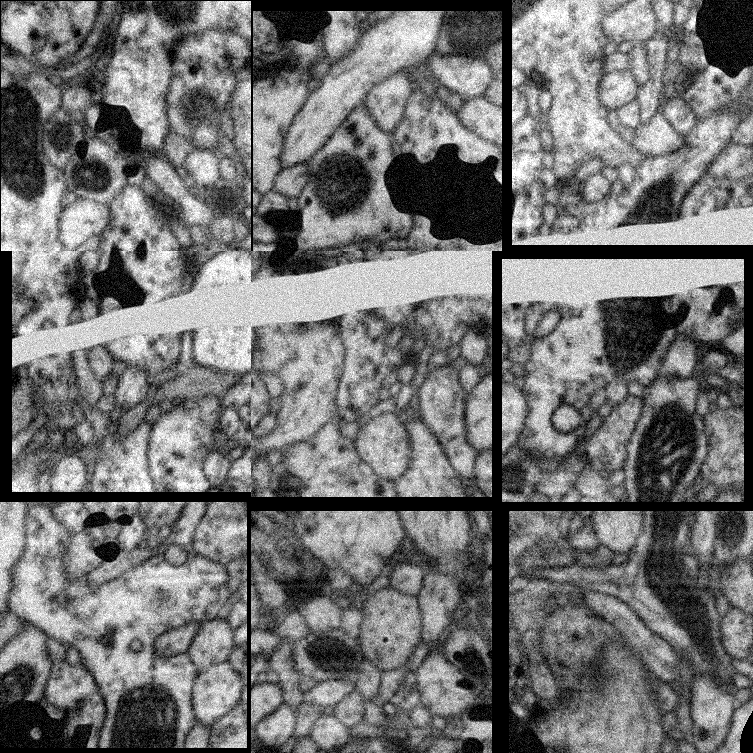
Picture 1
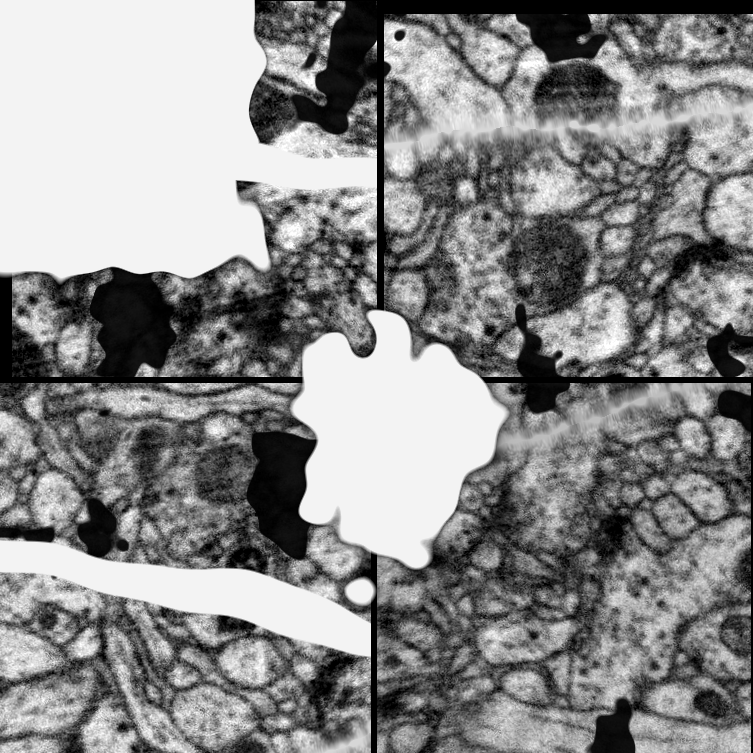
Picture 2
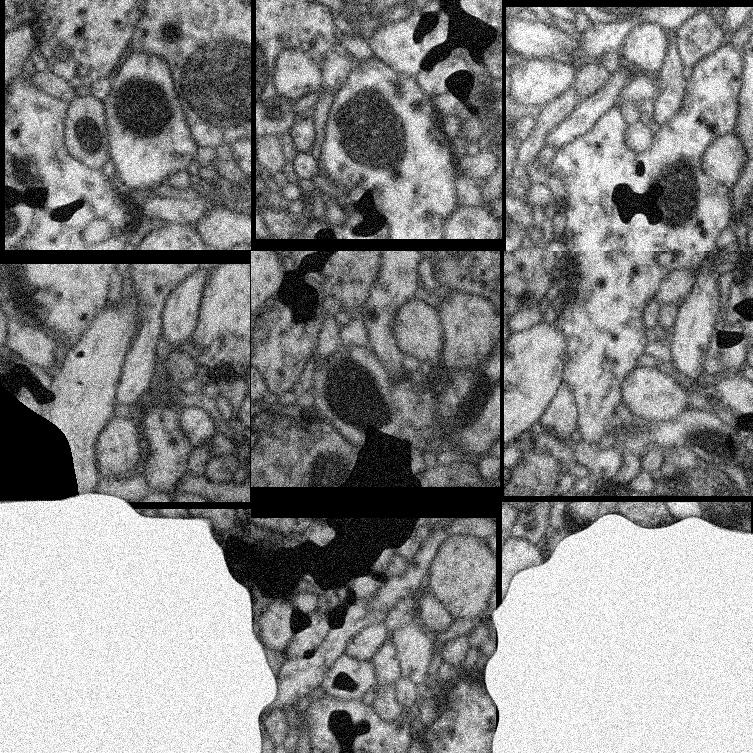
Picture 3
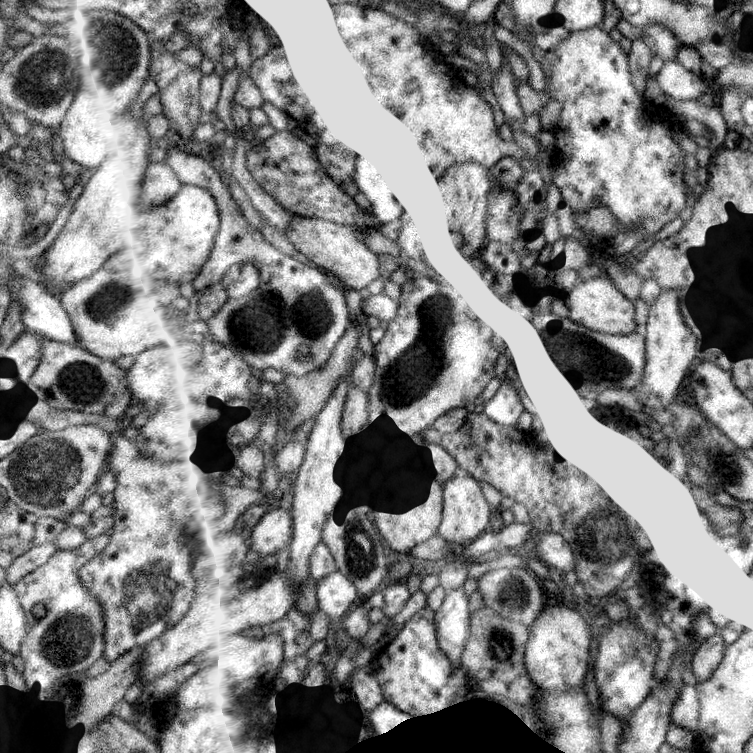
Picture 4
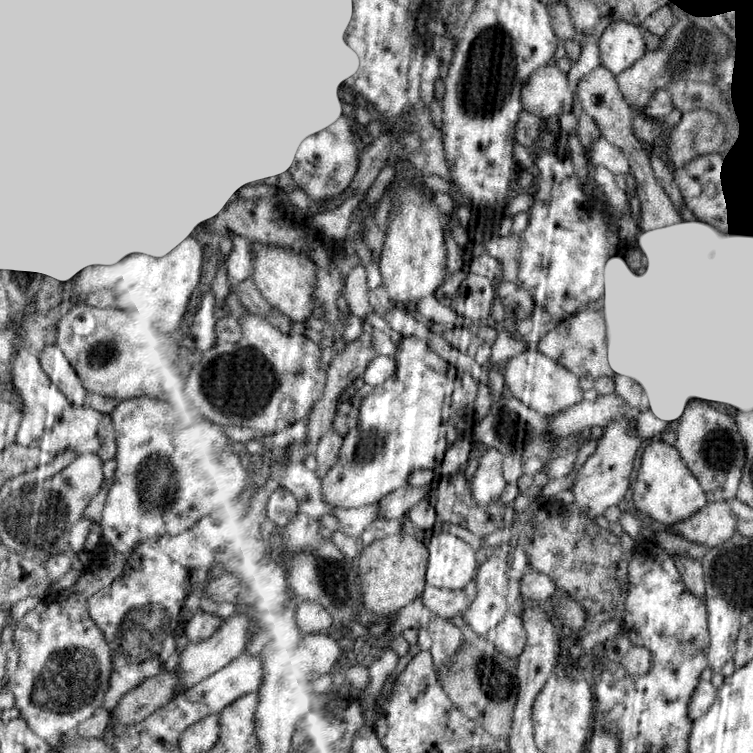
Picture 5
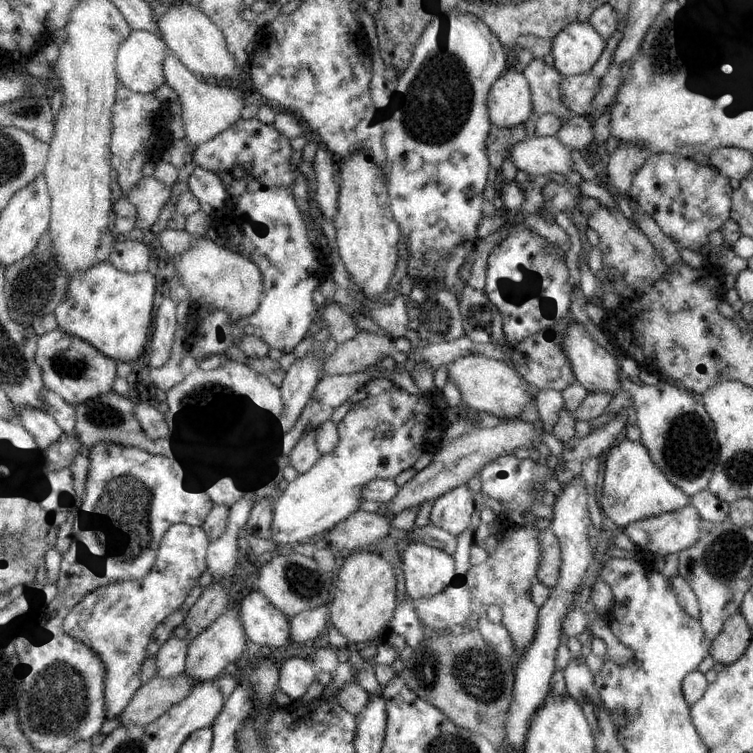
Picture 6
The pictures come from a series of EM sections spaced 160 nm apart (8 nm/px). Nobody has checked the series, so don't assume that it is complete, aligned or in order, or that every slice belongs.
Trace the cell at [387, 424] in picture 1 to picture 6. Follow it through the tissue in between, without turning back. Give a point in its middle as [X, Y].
[226, 279]

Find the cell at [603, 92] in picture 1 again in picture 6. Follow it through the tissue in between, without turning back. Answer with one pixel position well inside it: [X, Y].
[573, 51]

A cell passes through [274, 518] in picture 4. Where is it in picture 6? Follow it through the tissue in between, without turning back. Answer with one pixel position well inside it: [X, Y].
[265, 624]

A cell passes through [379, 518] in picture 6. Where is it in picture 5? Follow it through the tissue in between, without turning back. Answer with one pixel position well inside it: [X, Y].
[353, 522]

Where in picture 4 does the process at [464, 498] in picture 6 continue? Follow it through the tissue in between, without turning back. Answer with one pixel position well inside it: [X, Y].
[505, 408]

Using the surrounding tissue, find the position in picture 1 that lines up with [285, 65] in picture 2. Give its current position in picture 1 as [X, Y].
[668, 363]

